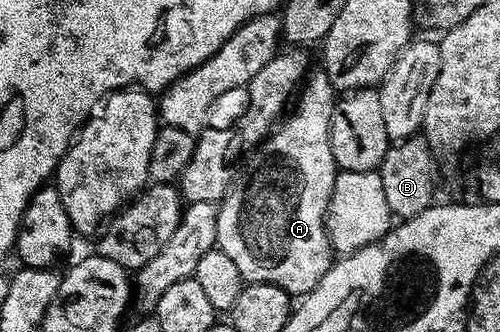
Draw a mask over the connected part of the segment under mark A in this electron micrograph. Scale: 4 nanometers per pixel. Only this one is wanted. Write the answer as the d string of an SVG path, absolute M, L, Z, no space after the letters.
M321 67L314 68L304 78L295 104L282 116L273 132L253 150L245 178L238 180L217 205L216 248L234 261L245 283L271 283L283 287L290 295L310 293L327 275L335 260L335 250L329 243L325 216L339 172L331 155L331 115L339 100L331 80Z

